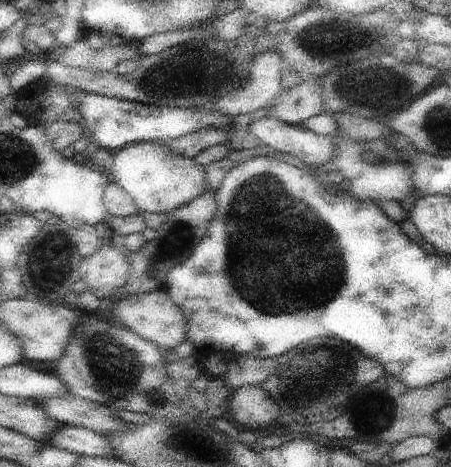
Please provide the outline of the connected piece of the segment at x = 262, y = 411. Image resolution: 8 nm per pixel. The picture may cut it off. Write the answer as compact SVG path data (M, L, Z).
M245 384L234 390L228 406L227 413L241 430L265 428L281 416L279 406L262 385Z

